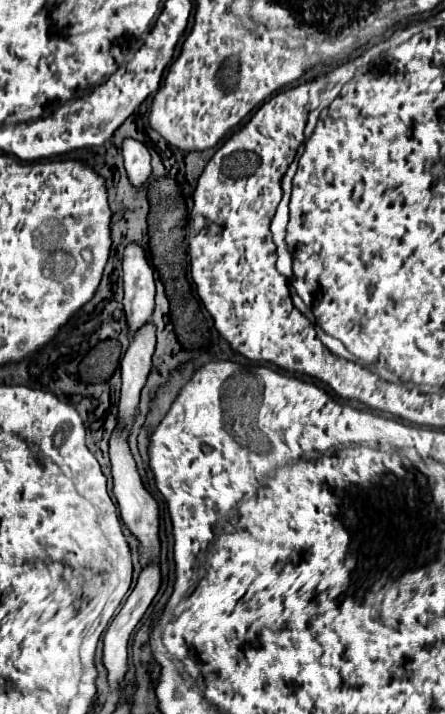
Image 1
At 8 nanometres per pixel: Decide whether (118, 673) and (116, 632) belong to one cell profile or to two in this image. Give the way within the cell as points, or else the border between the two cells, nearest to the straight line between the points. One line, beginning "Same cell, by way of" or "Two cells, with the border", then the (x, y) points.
Same cell, by way of (119, 653)

